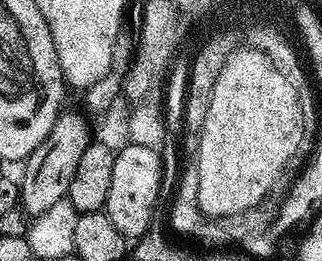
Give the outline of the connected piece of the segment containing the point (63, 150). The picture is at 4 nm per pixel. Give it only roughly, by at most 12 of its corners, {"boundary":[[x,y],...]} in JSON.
{"boundary":[[63,112],[24,159],[19,206],[30,219],[68,195],[90,141]]}

